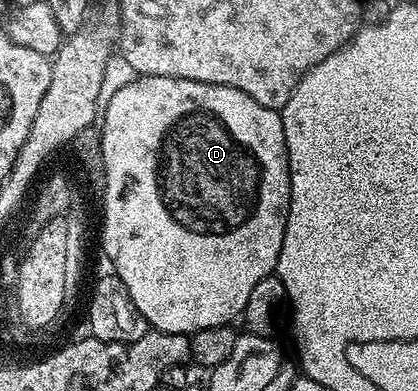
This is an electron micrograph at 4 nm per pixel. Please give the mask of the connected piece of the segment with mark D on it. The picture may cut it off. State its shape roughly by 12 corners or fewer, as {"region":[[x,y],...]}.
{"region":[[102,109],[104,253],[157,333],[235,322],[290,211],[280,113]]}

